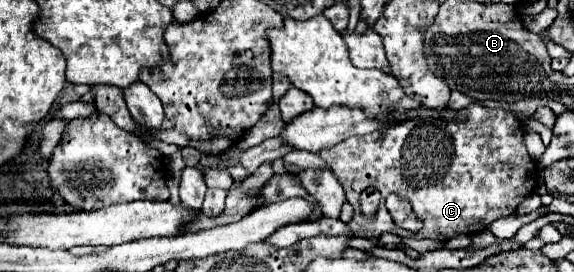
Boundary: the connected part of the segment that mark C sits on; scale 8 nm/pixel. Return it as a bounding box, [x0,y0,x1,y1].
[319,103,537,243]

